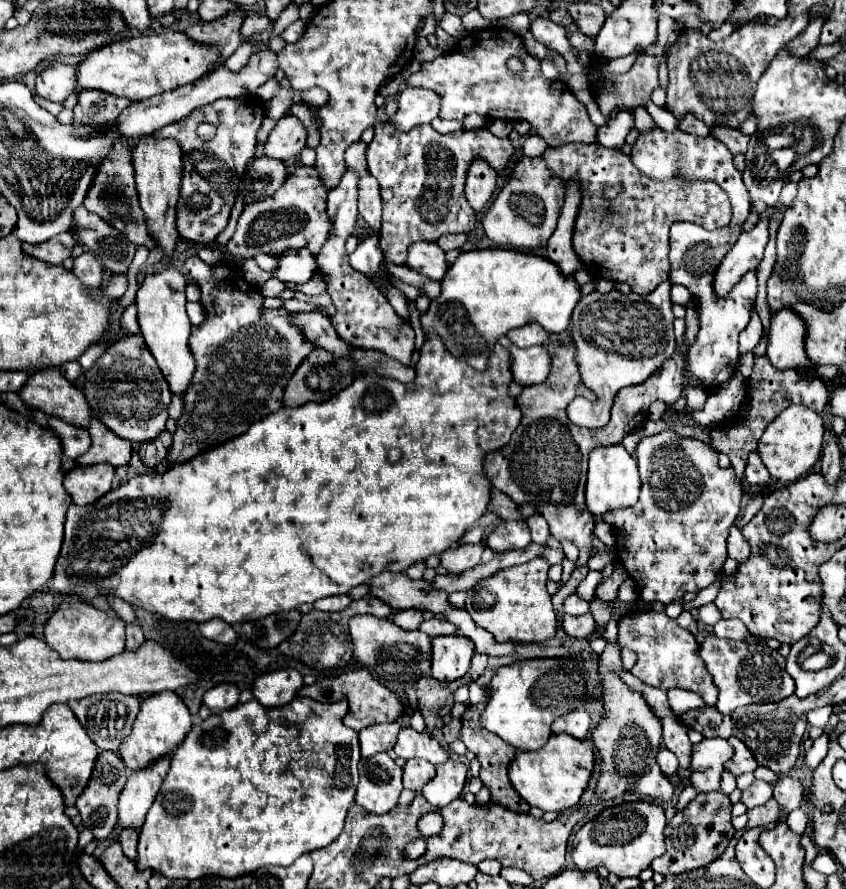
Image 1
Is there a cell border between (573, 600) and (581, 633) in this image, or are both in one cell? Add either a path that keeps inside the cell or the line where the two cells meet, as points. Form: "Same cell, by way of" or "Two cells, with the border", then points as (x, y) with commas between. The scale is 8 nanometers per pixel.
Two cells, with the border (565, 614), (578, 616), (585, 615), (586, 613), (590, 612)

